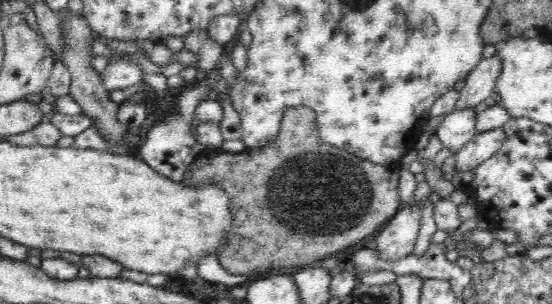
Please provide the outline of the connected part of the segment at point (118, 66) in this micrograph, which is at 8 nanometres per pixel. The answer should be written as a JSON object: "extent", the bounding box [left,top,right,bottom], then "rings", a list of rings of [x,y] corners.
{"extent":[99,59,143,92],"rings":[[[119,59],[108,63],[107,67],[99,73],[104,89],[108,92],[113,90],[124,90],[137,85],[142,81],[143,70],[141,65],[131,60]]]}

